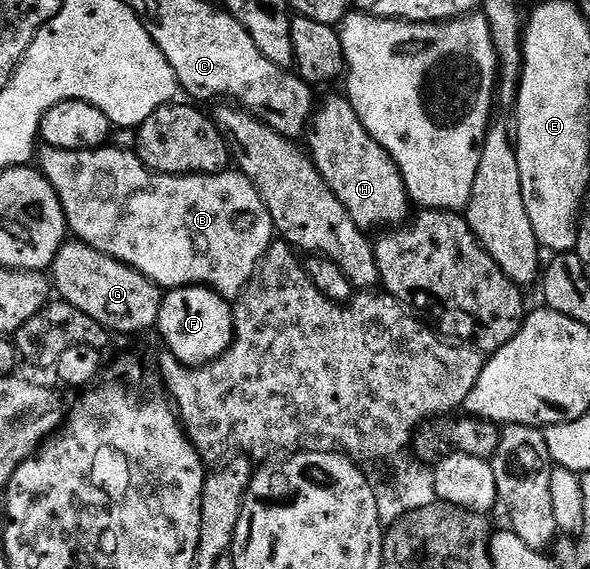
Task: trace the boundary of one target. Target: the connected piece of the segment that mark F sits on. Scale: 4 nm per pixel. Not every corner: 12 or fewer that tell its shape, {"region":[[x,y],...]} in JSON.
{"region":[[178,287],[156,322],[185,367],[232,344],[232,303],[211,287]]}

